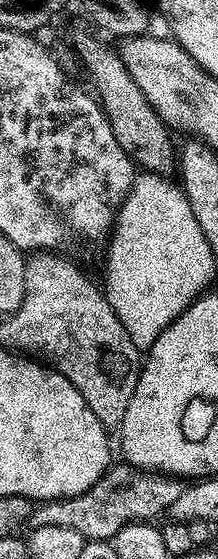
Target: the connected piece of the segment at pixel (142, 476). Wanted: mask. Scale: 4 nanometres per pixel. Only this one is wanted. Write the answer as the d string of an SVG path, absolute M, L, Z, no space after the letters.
M128 464L120 465L110 465L105 475L79 496L56 498L53 502L34 505L28 525L32 528L72 528L88 541L108 542L128 522L153 520L156 514L168 511L186 488L186 483L172 474L158 474L152 470L138 470L136 466Z

